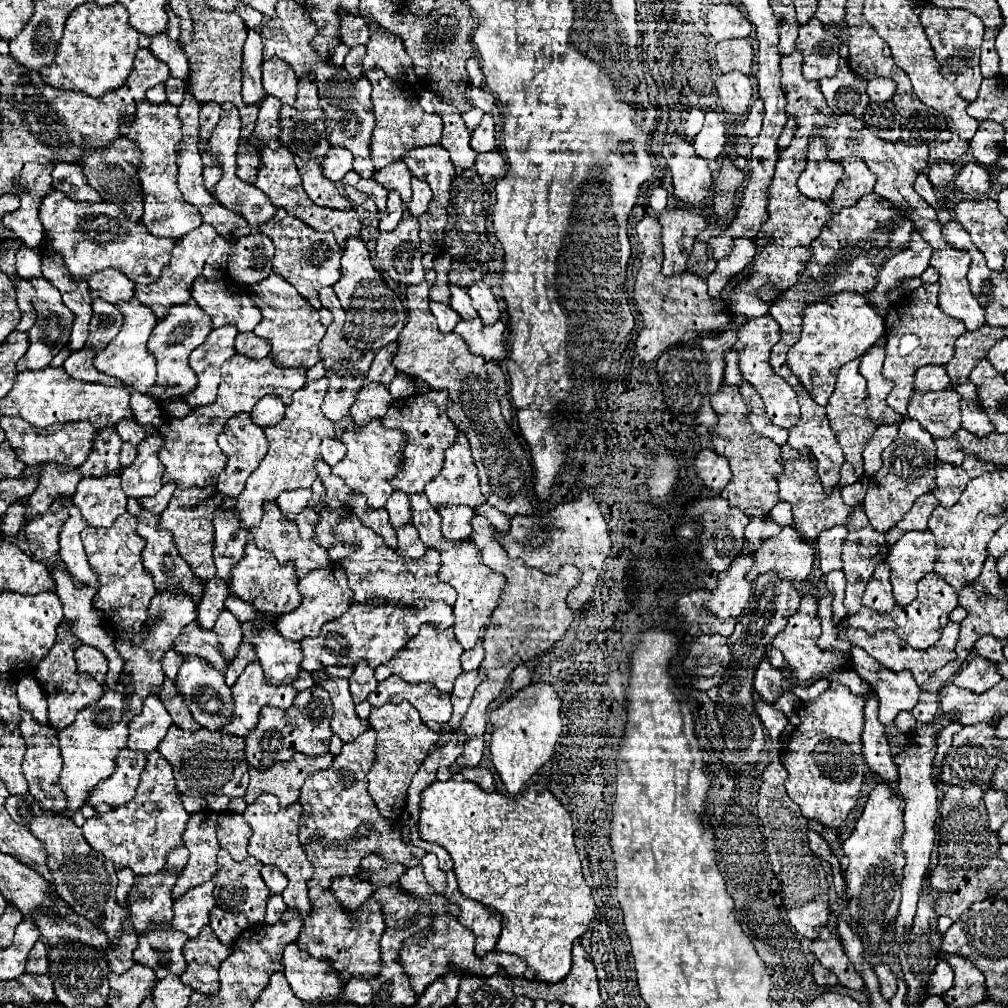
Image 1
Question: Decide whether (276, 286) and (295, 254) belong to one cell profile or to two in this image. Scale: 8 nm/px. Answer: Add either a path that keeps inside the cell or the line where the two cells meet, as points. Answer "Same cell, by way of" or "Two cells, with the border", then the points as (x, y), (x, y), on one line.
Two cells, with the border (273, 272), (288, 281), (314, 309), (318, 310)

